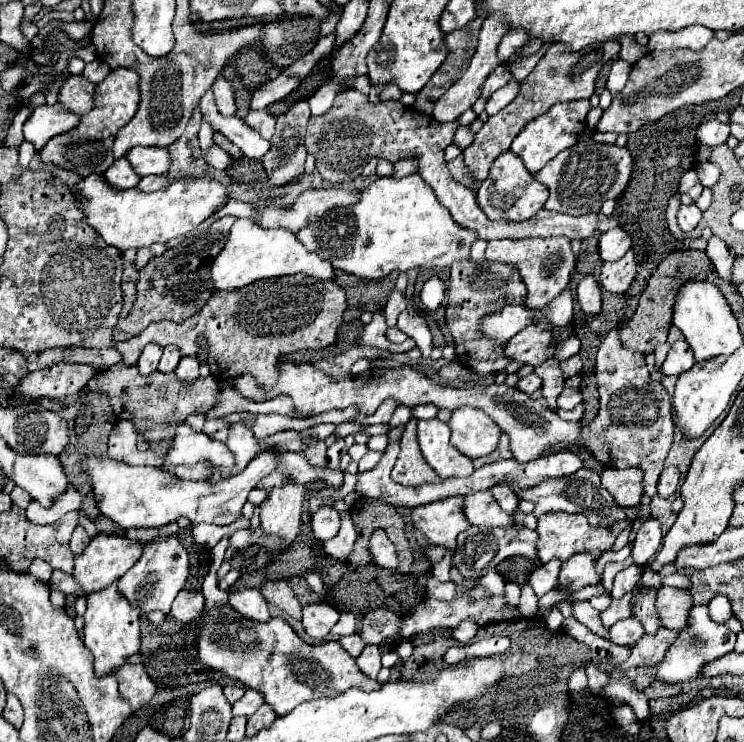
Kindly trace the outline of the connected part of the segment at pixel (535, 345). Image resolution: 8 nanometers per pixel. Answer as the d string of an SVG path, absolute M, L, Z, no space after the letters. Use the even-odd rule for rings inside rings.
M529 325L521 333L517 333L511 341L503 347L505 357L509 361L529 363L533 367L545 363L555 353L555 337L547 329L539 329Z

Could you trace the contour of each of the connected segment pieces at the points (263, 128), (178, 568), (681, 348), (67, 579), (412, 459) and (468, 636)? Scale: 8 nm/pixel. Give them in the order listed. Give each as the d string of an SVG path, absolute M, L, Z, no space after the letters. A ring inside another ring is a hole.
M249 111L249 115L245 117L245 123L259 131L265 139L271 139L275 133L275 117L269 115L267 111Z
M171 535L161 543L151 543L143 547L139 561L123 575L123 579L119 579L119 591L133 607L139 607L143 613L149 611L169 613L173 599L185 587L189 573L191 573L189 555L185 547L177 541L177 535Z
M677 339L669 349L661 371L665 375L681 375L681 373L689 371L693 367L693 363L695 363L695 359L693 359L691 347L687 345L685 339Z
M53 571L53 575L51 575L51 581L47 583L49 585L49 589L57 589L57 591L63 591L65 595L69 595L69 593L83 593L81 589L79 589L79 585L73 581L73 577L71 575L67 575L67 573L63 573L63 571Z
M411 419L405 425L403 437L399 441L401 451L399 451L399 457L391 471L391 479L401 485L409 485L409 487L419 487L425 483L439 483L441 477L427 465L427 461L423 459L423 455L419 451L415 427L417 427L417 419Z
M463 621L459 627L455 627L453 639L459 641L459 643L467 643L467 641L473 639L477 629L479 629L479 625L475 625L475 621Z

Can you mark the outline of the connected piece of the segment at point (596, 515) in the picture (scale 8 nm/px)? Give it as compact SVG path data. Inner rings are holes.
M579 469L577 473L573 475L567 475L567 477L557 477L557 479L543 479L541 483L533 485L533 487L527 487L527 489L519 489L515 491L519 499L527 499L531 503L535 503L535 509L533 509L533 515L535 517L541 517L549 511L581 511L585 513L589 519L597 519L595 523L603 525L603 527L609 527L613 521L619 521L619 519L627 519L627 517L633 517L633 509L623 509L619 507L613 497L601 487L601 481L599 481L599 473L591 471L591 469Z

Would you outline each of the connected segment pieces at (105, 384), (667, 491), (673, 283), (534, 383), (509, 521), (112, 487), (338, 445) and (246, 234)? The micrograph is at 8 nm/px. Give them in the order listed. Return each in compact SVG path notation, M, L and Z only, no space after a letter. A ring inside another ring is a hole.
M121 363L101 371L85 385L85 391L107 395L117 419L131 421L137 429L137 435L145 437L149 441L149 448L158 452L159 455L168 451L169 441L173 437L173 429L169 429L167 425L185 421L185 417L189 417L191 413L209 411L215 405L217 389L219 385L215 377L211 375L207 379L197 379L193 385L187 385L187 383L177 381L173 373L163 375L159 371L153 371L151 375L143 377L139 375L135 365L127 367ZM163 438L166 440L162 440Z
M667 467L667 469L663 469L663 473L659 475L659 483L657 483L657 491L659 491L659 497L663 497L663 499L667 499L667 497L671 497L675 491L677 491L677 487L679 487L679 469L677 467Z
M675 251L675 253L667 255L659 263L659 267L651 275L651 279L647 281L647 287L639 297L635 315L631 319L627 319L623 325L619 325L619 337L621 337L623 345L631 351L647 355L647 353L653 353L659 343L665 343L667 331L671 325L671 309L673 309L673 301L675 301L675 293L677 293L679 285L687 279L697 277L701 273L701 269L709 269L709 267L711 267L711 261L703 251Z
M531 373L531 377L525 377L525 379L521 379L517 383L517 389L523 391L523 393L527 393L527 395L531 395L533 391L537 391L539 387L541 387L541 379L535 373Z
M479 491L465 497L463 503L465 517L471 521L471 525L481 527L507 527L513 525L513 517L507 515L497 501L491 497L491 491Z
M261 453L251 459L249 465L229 477L219 481L213 487L203 485L203 481L177 481L157 467L131 467L109 457L105 459L83 459L83 469L91 477L93 493L99 505L99 513L111 517L119 527L163 527L167 523L177 521L179 517L187 517L191 525L197 523L213 523L213 525L229 525L241 517L241 509L247 501L247 493L251 487L259 483L259 479L267 477L279 465L281 453Z
M341 437L335 439L335 443L327 449L327 467L331 469L339 469L339 461L341 457L347 454L348 448L345 441Z
M251 219L235 221L229 233L229 241L223 253L219 253L219 257L215 259L211 269L215 289L237 289L257 279L283 277L283 275L295 275L295 273L305 273L317 279L333 279L335 275L331 263L323 261L317 253L307 251L295 233L291 233L289 229L261 229Z

